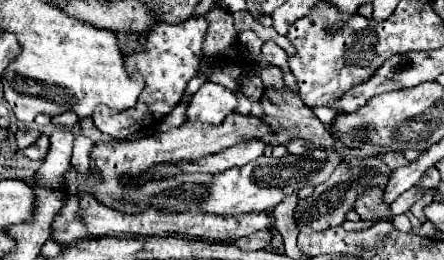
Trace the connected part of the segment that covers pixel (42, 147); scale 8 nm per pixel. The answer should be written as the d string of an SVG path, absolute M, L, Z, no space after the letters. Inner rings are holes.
M40 135L40 139L36 143L32 143L30 147L24 149L24 155L30 159L44 159L44 155L48 153L48 147L50 147L48 135Z

